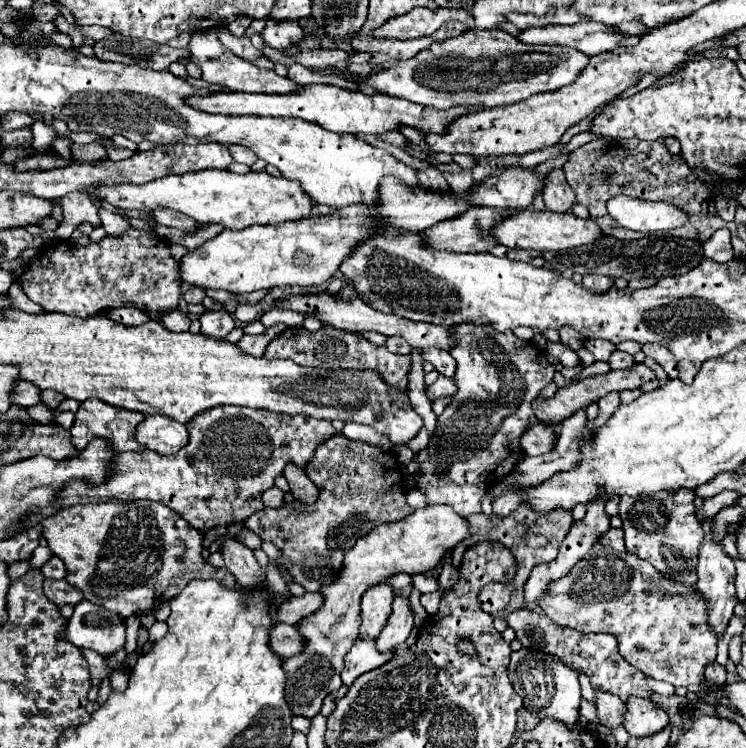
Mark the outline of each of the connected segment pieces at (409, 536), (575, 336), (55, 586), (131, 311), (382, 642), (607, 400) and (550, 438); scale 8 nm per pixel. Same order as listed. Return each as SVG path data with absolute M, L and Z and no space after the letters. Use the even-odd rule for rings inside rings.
M432 505L416 509L400 521L378 525L366 537L356 541L356 545L344 557L344 569L340 577L332 585L322 589L324 605L316 613L308 615L304 623L300 623L300 631L308 641L304 653L284 661L284 669L288 673L286 699L294 715L304 715L312 719L320 713L324 697L334 689L342 687L340 671L344 667L344 655L354 645L354 639L358 635L358 601L364 591L398 573L416 575L434 569L450 549L454 549L460 541L468 539L468 533L468 521L460 517L452 507Z
M568 327L558 329L558 335L560 335L560 341L570 349L580 349L584 345L584 337L580 337L580 333L576 333L574 329L568 329Z
M44 579L44 593L46 597L56 603L58 607L70 603L76 605L84 599L84 595L80 595L80 589L76 589L74 585L68 585L68 581L52 581L52 579Z
M122 307L108 311L108 317L128 326L138 326L150 320L148 315L135 307Z
M396 597L392 607L394 607L394 611L392 611L388 623L376 637L376 649L380 649L380 653L404 645L404 641L408 639L408 635L412 631L412 611L408 607L408 601L402 597Z
M611 392L598 401L598 417L594 421L588 420L586 428L588 431L602 427L614 411L619 407L621 401L618 392Z
M536 423L522 435L520 443L526 455L544 455L556 447L556 431L554 427Z

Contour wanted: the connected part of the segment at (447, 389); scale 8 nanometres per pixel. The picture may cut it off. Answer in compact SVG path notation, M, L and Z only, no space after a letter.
M440 375L440 377L428 387L426 393L428 393L430 401L434 401L434 399L438 399L438 397L446 397L446 395L456 393L456 383L454 383L454 379L448 379L448 377Z

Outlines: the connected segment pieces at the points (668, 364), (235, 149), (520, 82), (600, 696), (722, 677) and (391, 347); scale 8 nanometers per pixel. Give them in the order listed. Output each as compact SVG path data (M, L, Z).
M648 343L648 345L642 345L642 351L646 357L652 357L656 363L660 363L664 367L664 371L668 373L668 377L678 377L676 359L666 347L662 347L660 343Z
M230 145L230 147L228 147L228 151L230 151L230 155L234 157L234 161L238 161L238 163L254 165L254 163L256 163L256 159L258 159L250 149L246 149L246 147L242 147L242 145Z
M470 29L458 37L436 41L416 57L398 61L390 69L370 73L368 77L352 75L352 79L384 95L408 99L440 111L448 111L456 105L468 109L494 109L574 83L588 65L588 59L586 53L562 45L526 45L502 29Z
M598 689L596 691L596 709L598 709L598 723L608 729L616 729L624 721L626 703L618 695Z
M712 663L712 665L708 665L708 669L706 669L706 673L704 673L712 683L716 683L716 685L724 685L726 683L726 667L724 665L720 665L720 663Z
M390 337L390 339L386 341L386 347L388 347L388 351L392 351L392 353L402 353L402 355L408 353L408 343L406 343L402 337Z

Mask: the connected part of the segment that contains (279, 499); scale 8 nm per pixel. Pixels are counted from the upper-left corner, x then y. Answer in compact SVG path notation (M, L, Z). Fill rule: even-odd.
M270 487L264 495L262 495L262 501L266 507L270 509L280 509L284 505L284 491L280 491L278 487Z

